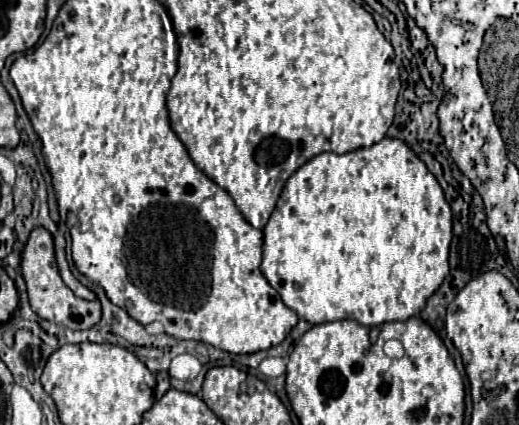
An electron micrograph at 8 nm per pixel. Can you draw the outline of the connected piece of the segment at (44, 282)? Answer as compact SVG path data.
M37 227L29 235L29 241L21 255L21 273L27 283L27 293L31 301L31 309L45 321L65 325L69 329L91 329L101 319L99 301L83 301L75 297L75 293L63 283L57 271L55 253L53 253L53 237L47 229Z

